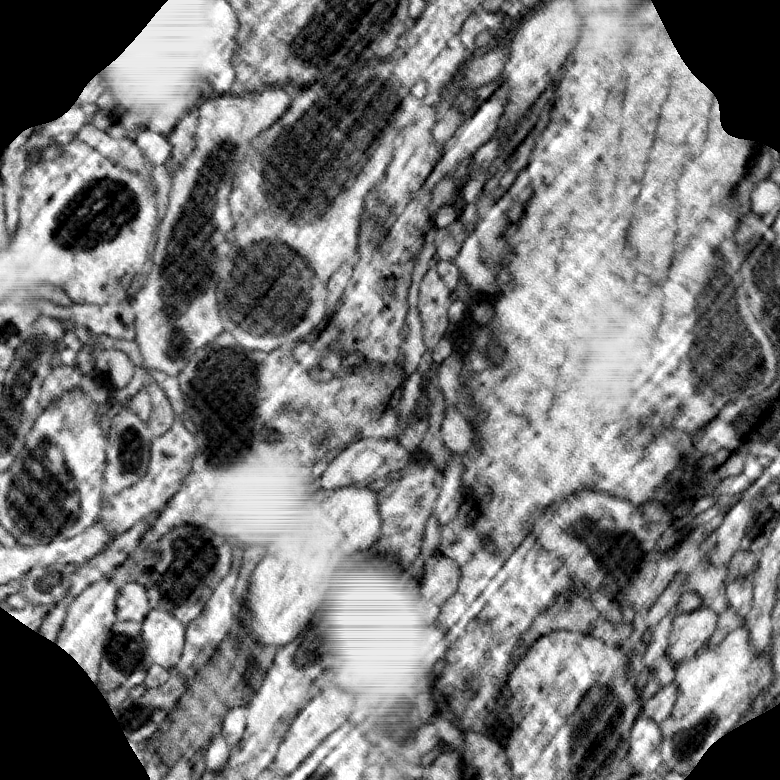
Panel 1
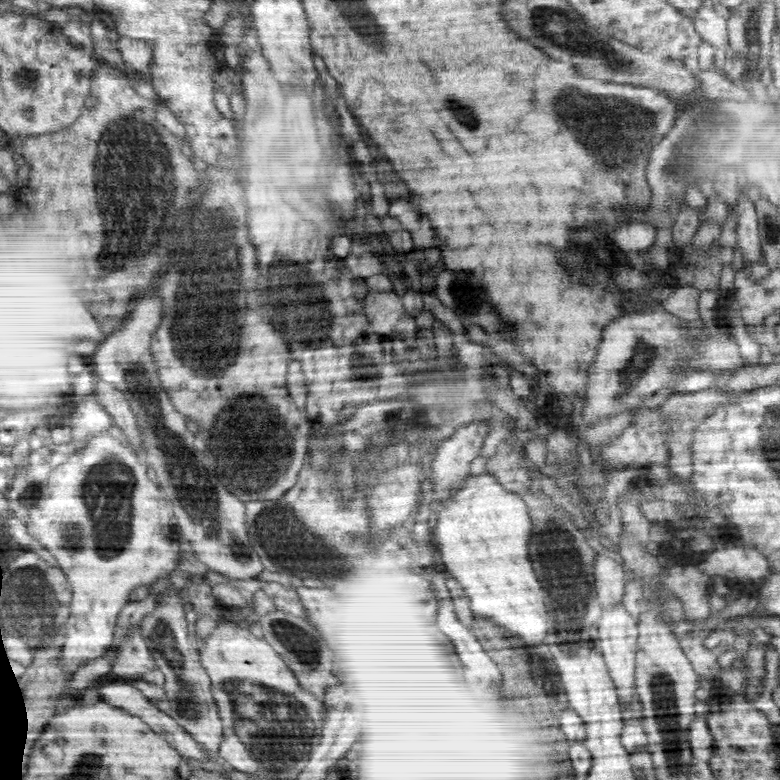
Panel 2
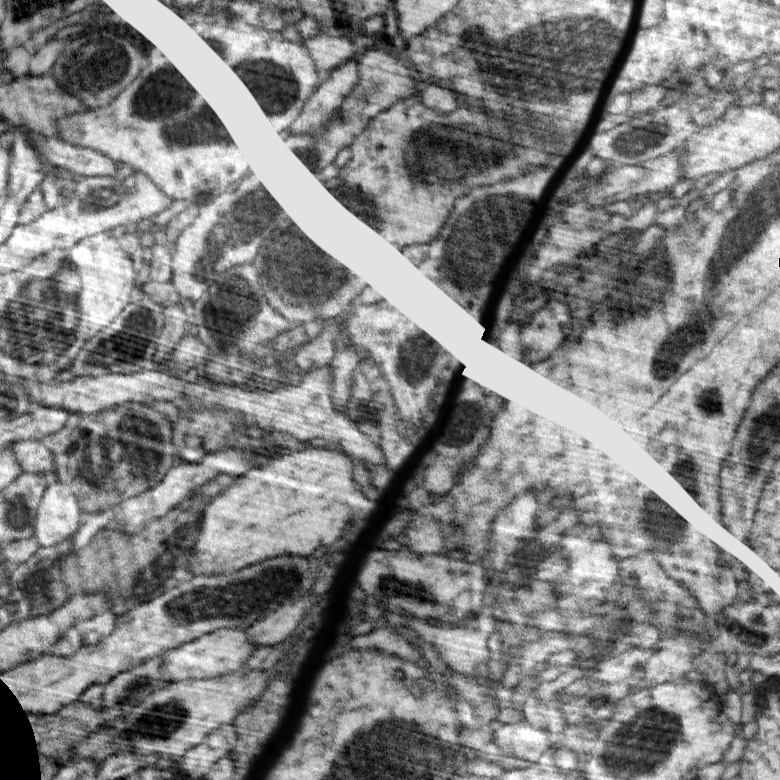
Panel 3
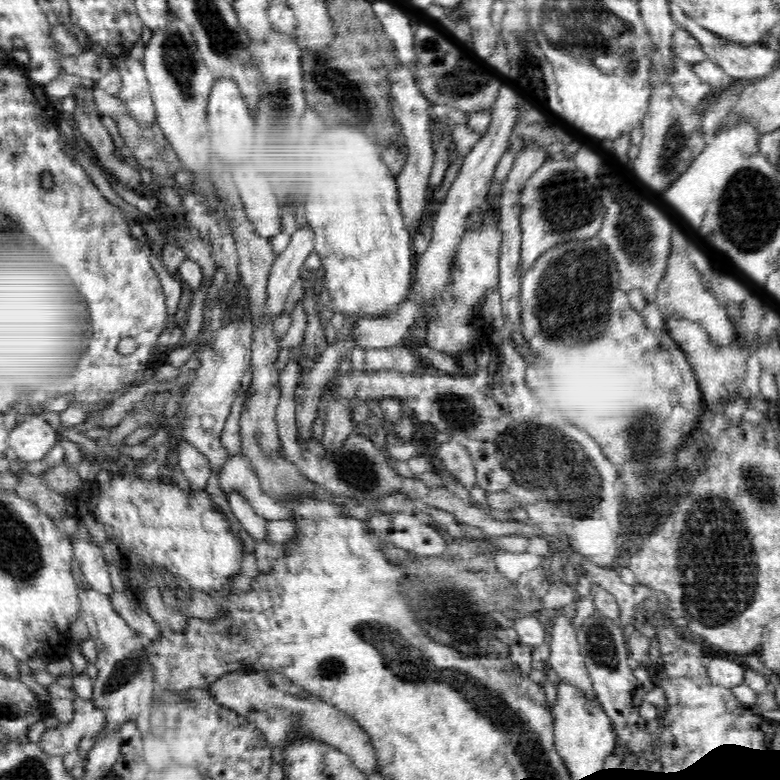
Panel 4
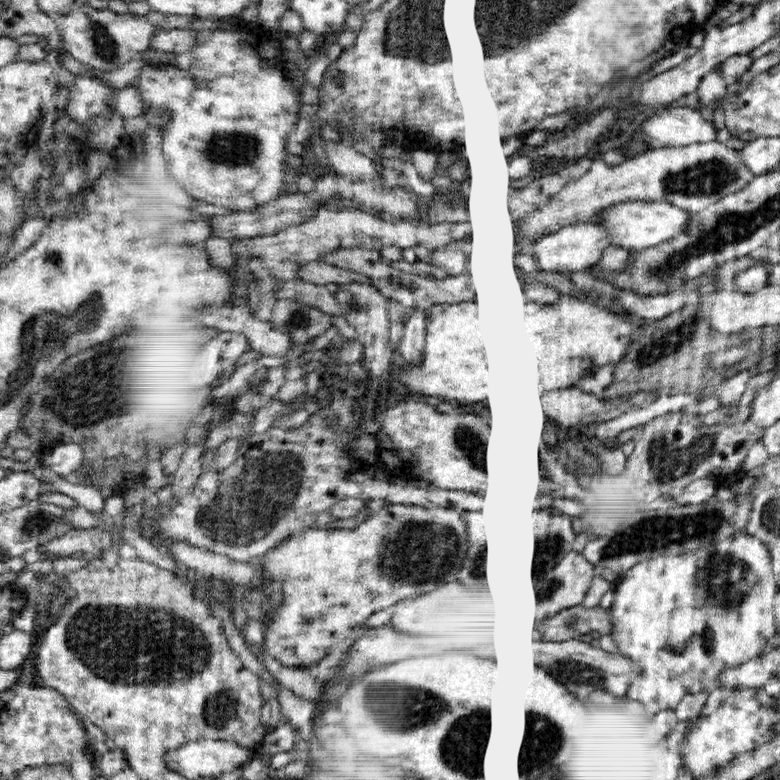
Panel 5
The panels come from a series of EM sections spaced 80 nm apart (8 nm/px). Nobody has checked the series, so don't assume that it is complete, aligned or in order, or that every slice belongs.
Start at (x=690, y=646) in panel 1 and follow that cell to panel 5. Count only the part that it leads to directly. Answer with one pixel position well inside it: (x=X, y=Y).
(x=325, y=11)

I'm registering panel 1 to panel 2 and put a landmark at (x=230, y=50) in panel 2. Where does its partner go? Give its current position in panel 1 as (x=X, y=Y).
(x=506, y=5)

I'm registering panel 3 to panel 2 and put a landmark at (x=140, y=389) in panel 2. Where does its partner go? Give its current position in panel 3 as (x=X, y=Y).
(x=366, y=98)

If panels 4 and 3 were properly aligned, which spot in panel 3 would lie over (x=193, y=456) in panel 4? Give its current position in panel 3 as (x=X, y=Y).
(x=494, y=580)

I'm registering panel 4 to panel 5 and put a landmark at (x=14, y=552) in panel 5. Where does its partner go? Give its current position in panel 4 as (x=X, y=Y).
(x=633, y=674)

